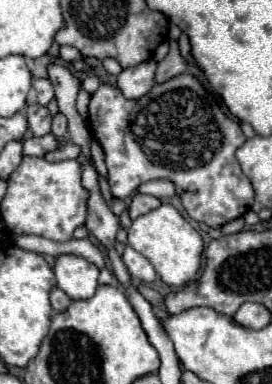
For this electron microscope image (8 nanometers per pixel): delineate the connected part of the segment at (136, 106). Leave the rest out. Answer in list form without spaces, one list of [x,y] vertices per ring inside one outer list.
[[[183,73],[161,85],[155,85],[137,101],[125,99],[117,87],[101,85],[91,95],[87,123],[93,137],[101,143],[105,151],[113,197],[125,199],[131,197],[135,189],[145,181],[169,179],[175,185],[187,215],[195,221],[207,223],[209,227],[223,227],[225,223],[245,215],[251,209],[253,187],[235,159],[235,149],[245,143],[245,135],[241,133],[239,123],[229,119],[221,111],[215,97],[207,93],[193,75]]]

